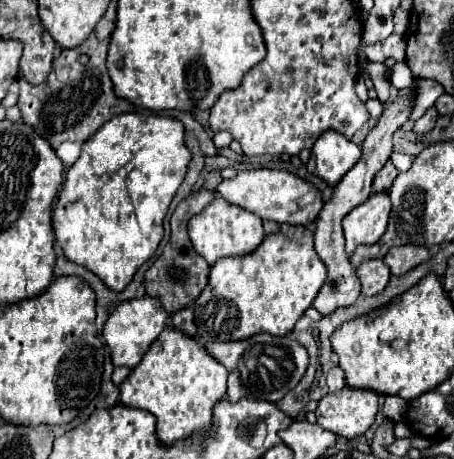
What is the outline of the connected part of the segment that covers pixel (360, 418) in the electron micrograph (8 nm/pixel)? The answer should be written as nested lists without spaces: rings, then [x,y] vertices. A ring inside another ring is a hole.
[[[342,387],[340,391],[328,393],[326,397],[322,397],[318,401],[316,419],[318,419],[320,427],[324,427],[324,429],[328,429],[328,431],[332,431],[332,433],[336,433],[340,437],[352,439],[352,437],[364,435],[364,431],[374,423],[376,411],[378,411],[378,393],[376,391]]]

